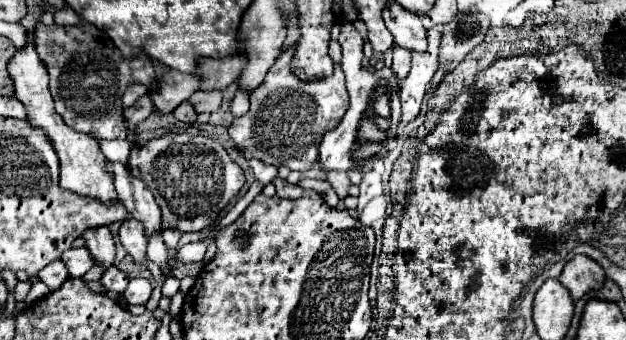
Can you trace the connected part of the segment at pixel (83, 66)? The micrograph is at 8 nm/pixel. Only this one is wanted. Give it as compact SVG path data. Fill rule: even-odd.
M38 22L34 36L36 50L50 74L50 92L56 102L56 112L64 118L64 122L96 140L126 138L122 120L122 94L134 82L154 90L158 80L154 76L150 58L142 54L136 58L124 58L108 34L88 22L82 22L80 26L44 26Z

